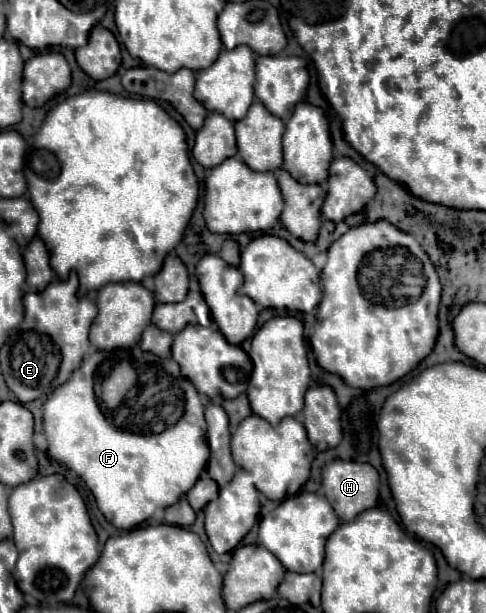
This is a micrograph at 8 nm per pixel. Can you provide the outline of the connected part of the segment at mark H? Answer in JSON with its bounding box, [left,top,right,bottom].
[323,459,379,521]

